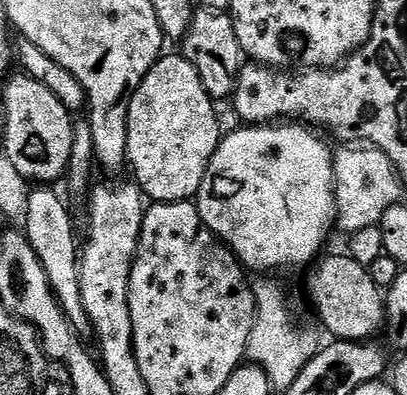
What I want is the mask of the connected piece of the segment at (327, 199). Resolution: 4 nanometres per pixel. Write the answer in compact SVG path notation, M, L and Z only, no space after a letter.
M246 125L243 131L234 131L225 136L219 143L208 169L204 173L204 181L200 192L200 210L202 220L208 224L211 231L234 252L238 262L247 272L274 273L277 267L304 267L309 268L323 254L322 246L330 235L330 230L336 227L336 208L334 205L334 151L324 140L321 134L315 133L306 125Z

